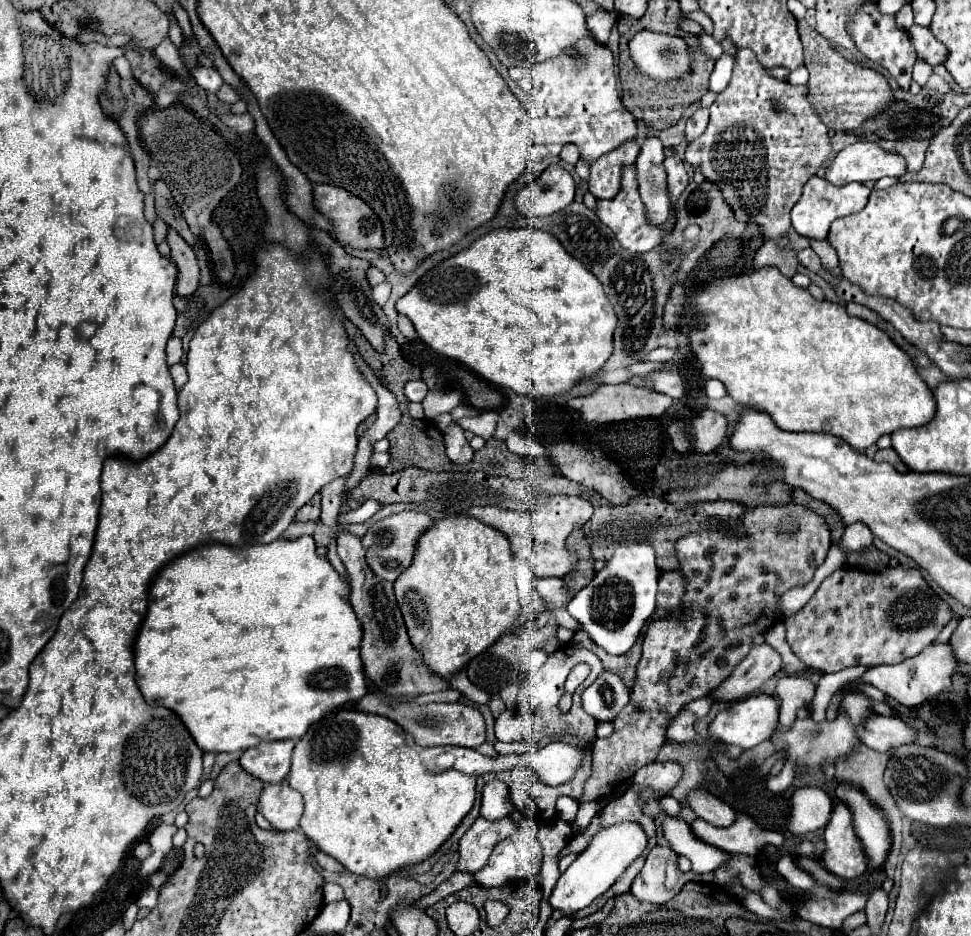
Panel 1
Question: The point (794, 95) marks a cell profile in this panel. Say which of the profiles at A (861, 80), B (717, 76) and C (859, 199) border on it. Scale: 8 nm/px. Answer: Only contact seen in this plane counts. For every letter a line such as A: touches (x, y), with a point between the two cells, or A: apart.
A: touches (815, 111)
B: touches (729, 79)
C: touches (797, 201)

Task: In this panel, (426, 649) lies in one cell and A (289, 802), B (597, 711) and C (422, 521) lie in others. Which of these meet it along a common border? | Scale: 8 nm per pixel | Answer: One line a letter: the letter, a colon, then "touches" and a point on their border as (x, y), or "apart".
A: apart
B: apart
C: touches (416, 551)

